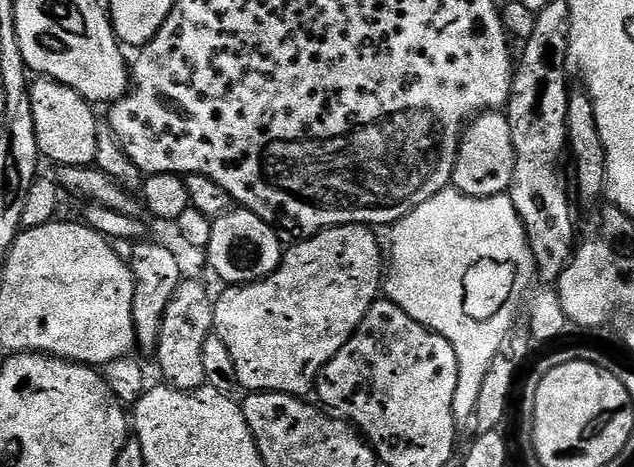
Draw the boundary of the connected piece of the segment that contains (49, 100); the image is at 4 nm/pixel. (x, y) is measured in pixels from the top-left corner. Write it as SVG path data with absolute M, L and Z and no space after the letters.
M50 77L30 82L33 103L33 127L37 127L37 147L44 158L55 165L94 165L97 155L97 135L101 124L95 118L92 102L86 101L73 87L65 87Z

